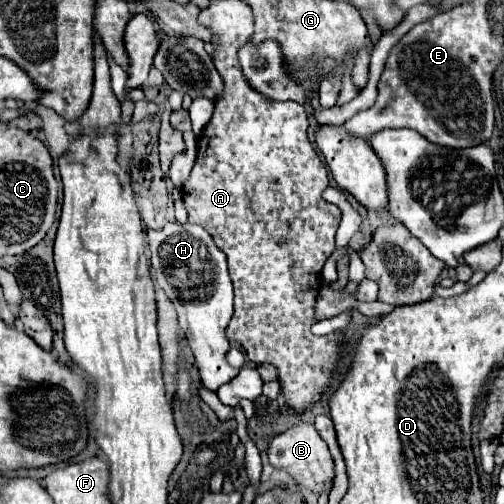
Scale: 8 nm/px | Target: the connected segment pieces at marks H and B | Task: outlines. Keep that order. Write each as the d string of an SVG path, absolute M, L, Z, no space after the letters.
M168 221L158 229L146 227L146 241L150 247L150 263L154 269L154 281L166 291L176 307L178 323L186 333L188 345L196 357L200 379L206 389L216 391L238 375L238 369L226 363L226 351L230 347L224 329L232 317L232 281L226 267L226 255L216 247L214 239L200 225L180 225Z
M314 423L288 425L282 433L274 435L268 447L268 459L272 467L288 471L312 497L318 497L324 489L324 483L334 479L334 463L332 463L328 445L316 431Z

